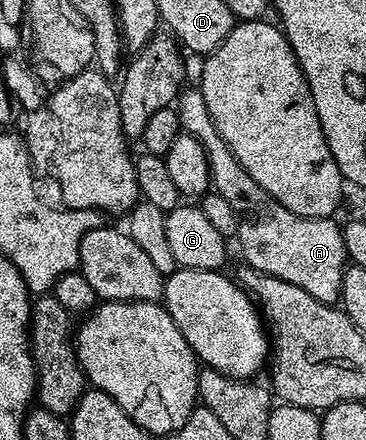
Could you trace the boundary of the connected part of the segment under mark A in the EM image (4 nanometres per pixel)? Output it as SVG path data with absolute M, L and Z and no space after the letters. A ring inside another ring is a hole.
M200 89L187 90L178 98L181 131L194 136L198 144L206 148L206 160L210 164L212 176L211 189L218 196L224 197L238 216L236 238L248 261L245 263L260 274L286 280L286 284L295 284L297 288L302 288L302 292L310 292L314 300L339 303L344 271L349 265L341 223L336 223L335 217L298 216L290 212L290 208L278 204L278 200L267 194L254 180L254 176L250 176L250 172L238 164L238 156L230 152L218 128L214 128L214 120L210 120L210 108L206 108L206 100Z

